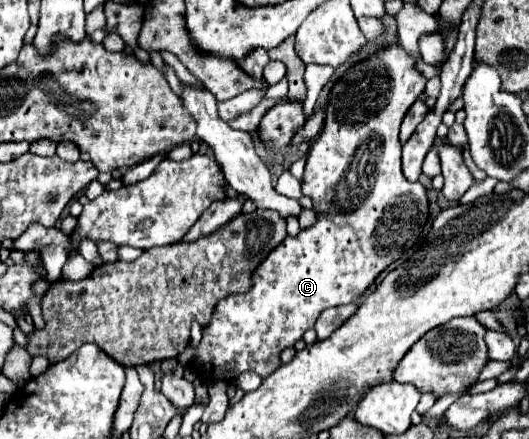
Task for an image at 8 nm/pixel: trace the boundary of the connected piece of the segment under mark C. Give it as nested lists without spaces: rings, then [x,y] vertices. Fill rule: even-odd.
[[[401,43],[383,47],[369,59],[349,67],[343,77],[335,81],[327,103],[327,123],[323,125],[319,141],[309,151],[303,175],[303,193],[313,201],[317,223],[297,237],[287,235],[283,243],[269,253],[251,277],[251,293],[225,297],[217,305],[209,327],[203,329],[203,339],[193,361],[195,369],[199,369],[197,361],[203,361],[199,369],[201,377],[209,377],[209,381],[233,381],[243,371],[257,371],[261,377],[271,375],[277,369],[279,353],[285,347],[293,347],[301,335],[315,325],[323,309],[345,305],[361,297],[387,265],[413,247],[411,225],[415,239],[427,225],[429,201],[425,187],[419,181],[409,183],[401,173],[399,127],[409,105],[423,93],[425,83],[427,79],[417,71],[417,59],[411,57]]]

